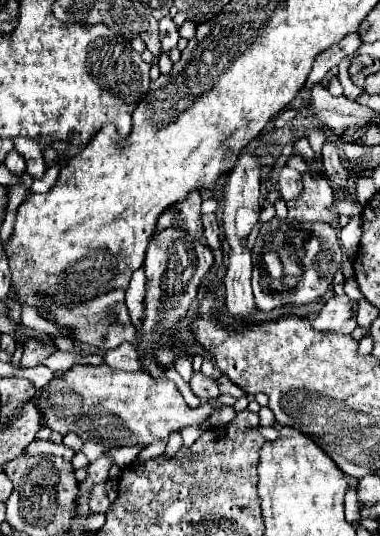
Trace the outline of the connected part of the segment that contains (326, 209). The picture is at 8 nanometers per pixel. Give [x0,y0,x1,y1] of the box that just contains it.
[287,171,337,225]

